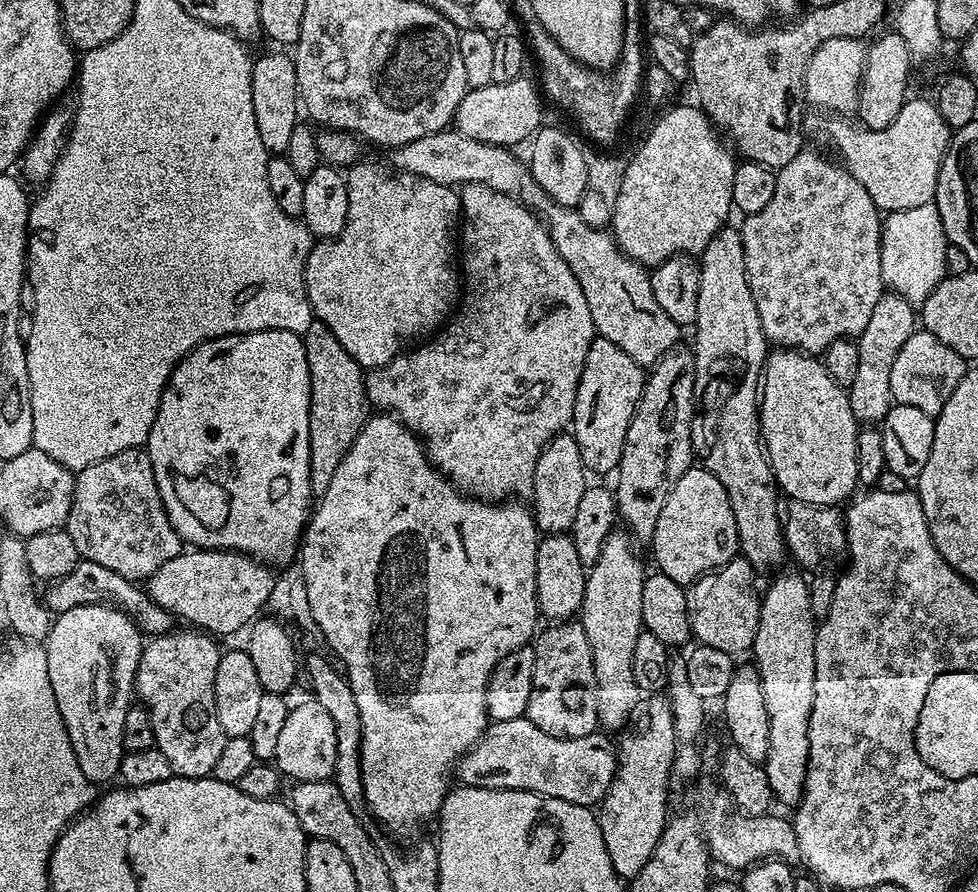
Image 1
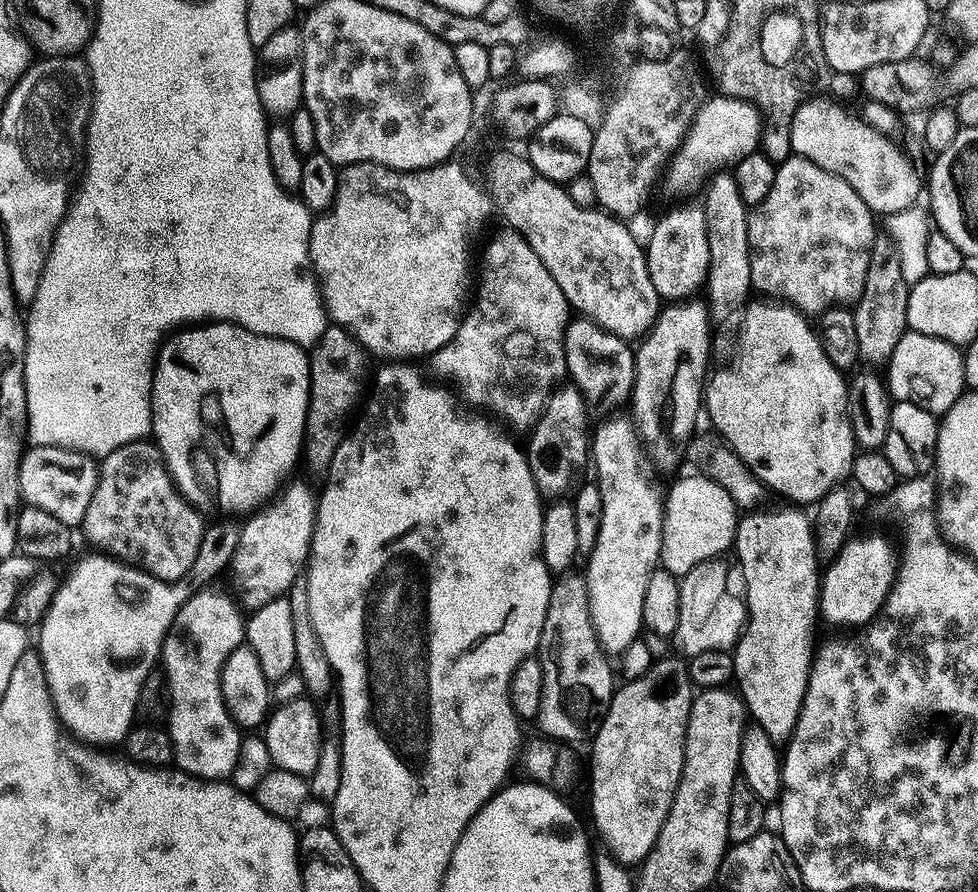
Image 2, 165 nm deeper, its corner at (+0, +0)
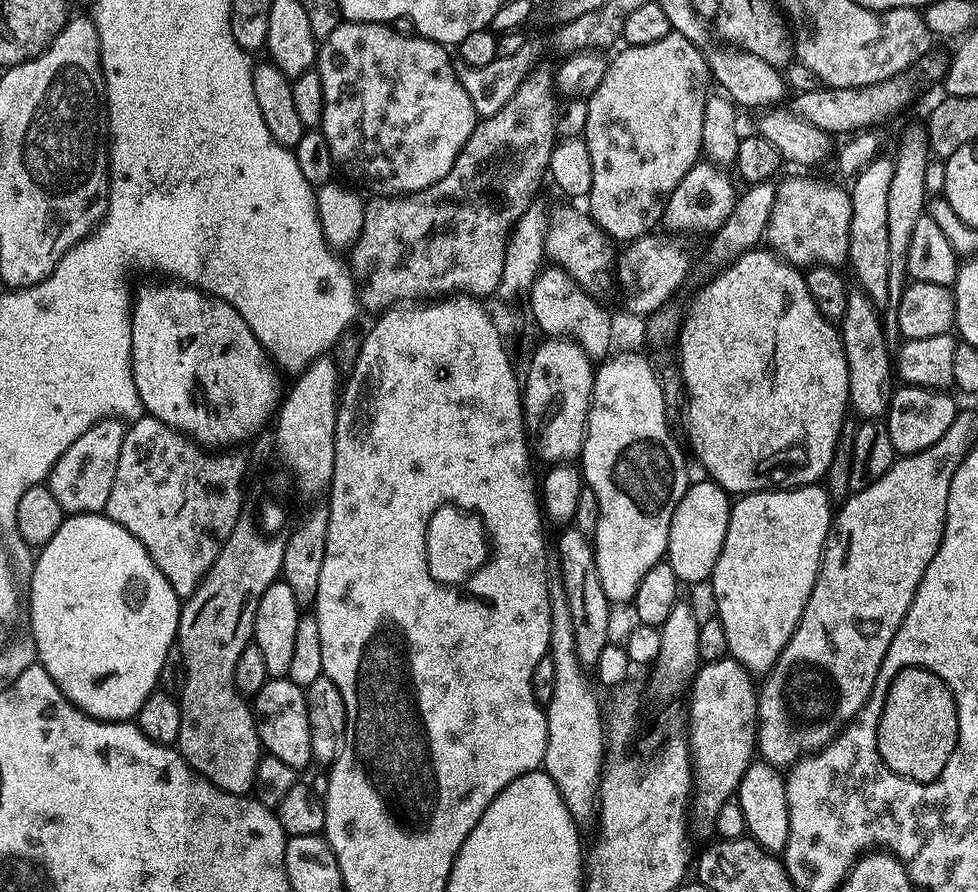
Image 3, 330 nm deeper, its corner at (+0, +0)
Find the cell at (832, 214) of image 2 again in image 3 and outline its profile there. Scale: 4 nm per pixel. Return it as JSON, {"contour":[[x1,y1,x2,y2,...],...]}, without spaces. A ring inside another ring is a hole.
{"contour":[[788,176,776,184,774,202,763,239,767,247,794,268,807,270,817,266,839,269,848,264,852,222,852,197,847,187,839,188,828,180,815,180,812,176]]}

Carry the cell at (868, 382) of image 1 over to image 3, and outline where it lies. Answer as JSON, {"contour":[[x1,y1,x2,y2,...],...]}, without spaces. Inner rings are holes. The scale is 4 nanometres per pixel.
{"contour":[[873,159,855,173,856,181,850,184,852,197,852,222,848,264,856,275,859,291,876,306,888,303,890,275,890,239,887,229,887,190,894,176,891,159]]}

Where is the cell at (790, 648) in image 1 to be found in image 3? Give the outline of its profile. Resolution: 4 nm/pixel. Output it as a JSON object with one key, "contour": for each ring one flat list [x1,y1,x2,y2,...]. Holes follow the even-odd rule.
{"contour":[[819,483,806,484,802,488,781,488,779,490,765,490,763,492,749,492,741,495,740,500,731,505,726,526,726,538,722,542,722,554,718,554,718,562,714,566,710,583,716,594,716,606,720,625,726,630,728,643,728,656,737,660,742,667,753,674,767,674,778,662,784,647,794,634,798,622,802,618,802,610,810,598,810,590,814,590,814,582,820,573,820,561,824,559,824,543,834,524,834,504,829,500,828,494]]}

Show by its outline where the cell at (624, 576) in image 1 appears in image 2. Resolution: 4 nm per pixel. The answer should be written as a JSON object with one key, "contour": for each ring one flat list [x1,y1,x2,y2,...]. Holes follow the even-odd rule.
{"contour":[[627,415,616,416,595,425,590,436,590,464,596,467,594,482,602,494,602,526,598,530,598,542,594,550,587,553,588,597,590,616,600,645,609,654,619,654,630,646,630,642,641,639,644,619,642,602,646,598,646,586,650,574,654,574,660,564,662,546,662,522,664,521,664,498,666,484,660,481,657,465,654,463,636,425]]}

